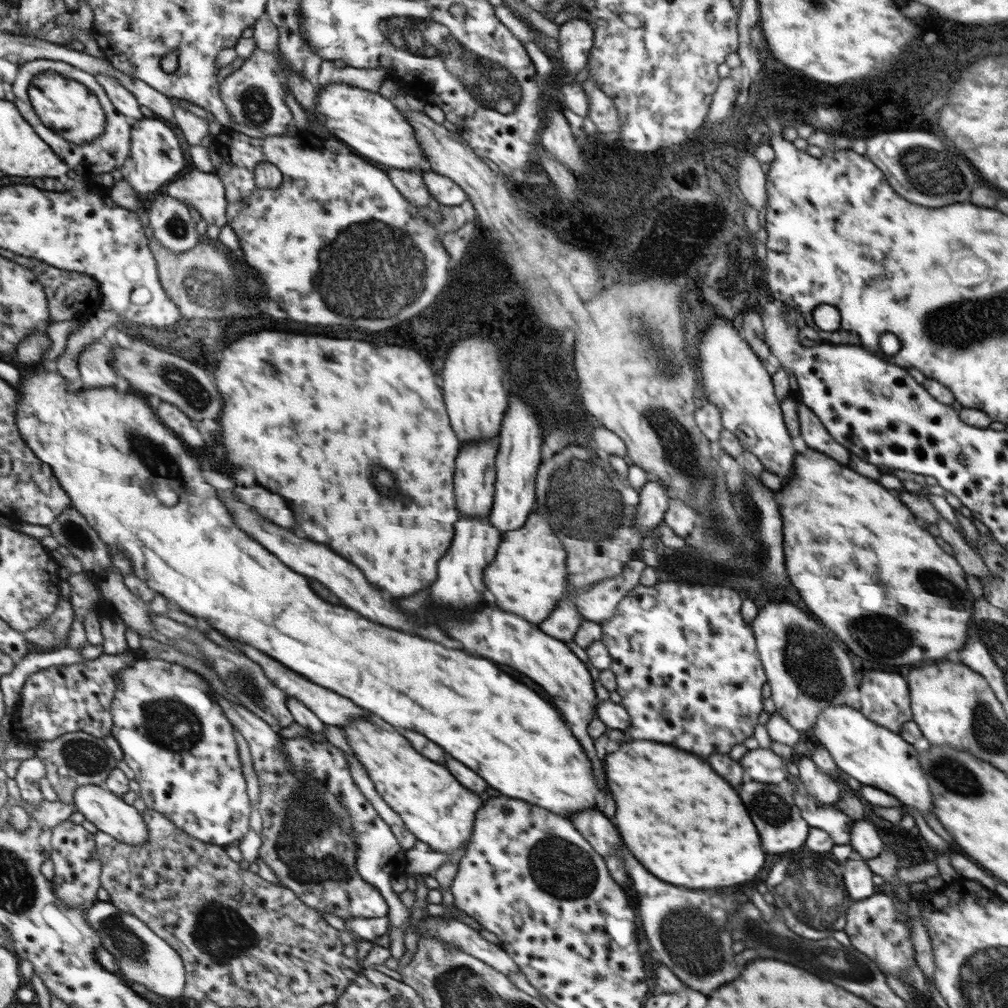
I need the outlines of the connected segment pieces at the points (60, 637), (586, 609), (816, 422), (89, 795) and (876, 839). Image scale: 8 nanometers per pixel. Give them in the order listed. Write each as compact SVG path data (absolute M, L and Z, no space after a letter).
M70 598L61 599L57 611L45 620L39 631L29 631L29 642L43 646L46 651L54 651L69 646L69 638L77 619L77 612Z
M634 557L622 575L590 585L578 593L573 602L584 620L601 623L614 617L620 602L641 581L644 568L646 563L640 557Z
M801 402L798 403L797 415L801 428L800 443L803 447L822 451L824 454L830 455L830 458L838 458L838 462L846 462L850 458L850 452L835 440L822 421L815 415L810 408L807 408Z
M102 785L81 786L76 793L75 803L78 810L86 815L87 820L96 825L99 832L111 834L111 837L126 842L126 845L139 846L150 842L150 828L145 820L145 815L136 806L128 804L121 795Z
M863 819L854 822L850 835L850 844L856 856L862 856L864 859L873 859L884 852L885 844L882 842L878 830L869 820Z

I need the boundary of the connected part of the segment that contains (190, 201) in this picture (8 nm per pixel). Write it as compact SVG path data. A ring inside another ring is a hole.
M195 169L185 177L173 181L165 192L186 203L198 216L204 218L208 225L216 224L220 228L229 225L229 189L220 173L207 173Z

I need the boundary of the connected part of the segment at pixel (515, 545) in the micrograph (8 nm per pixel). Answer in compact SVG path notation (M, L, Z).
M534 511L527 520L522 530L519 528L503 535L498 558L494 558L490 570L486 570L486 586L490 586L490 592L496 596L496 604L502 606L502 610L514 610L514 614L522 614L540 626L570 591L568 552L556 536L553 523L544 515Z

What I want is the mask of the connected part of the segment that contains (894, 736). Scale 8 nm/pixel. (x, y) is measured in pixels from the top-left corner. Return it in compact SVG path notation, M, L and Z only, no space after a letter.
M846 705L826 708L817 718L812 732L818 744L828 750L845 775L849 774L863 785L888 792L904 806L910 805L920 814L934 813L932 794L918 762L918 751L898 732L880 726L861 711Z

